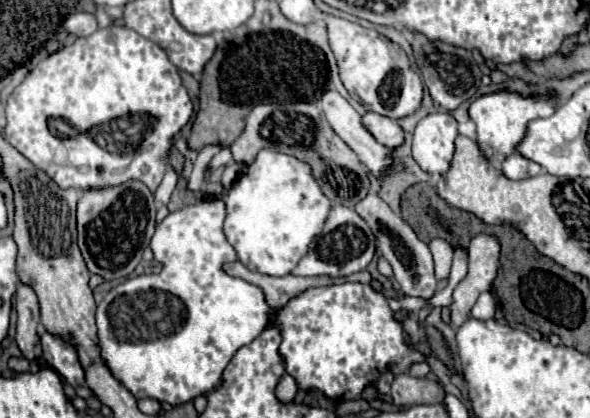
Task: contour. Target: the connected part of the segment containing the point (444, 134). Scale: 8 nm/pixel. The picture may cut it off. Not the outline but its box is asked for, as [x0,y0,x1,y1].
[413,112,457,174]

